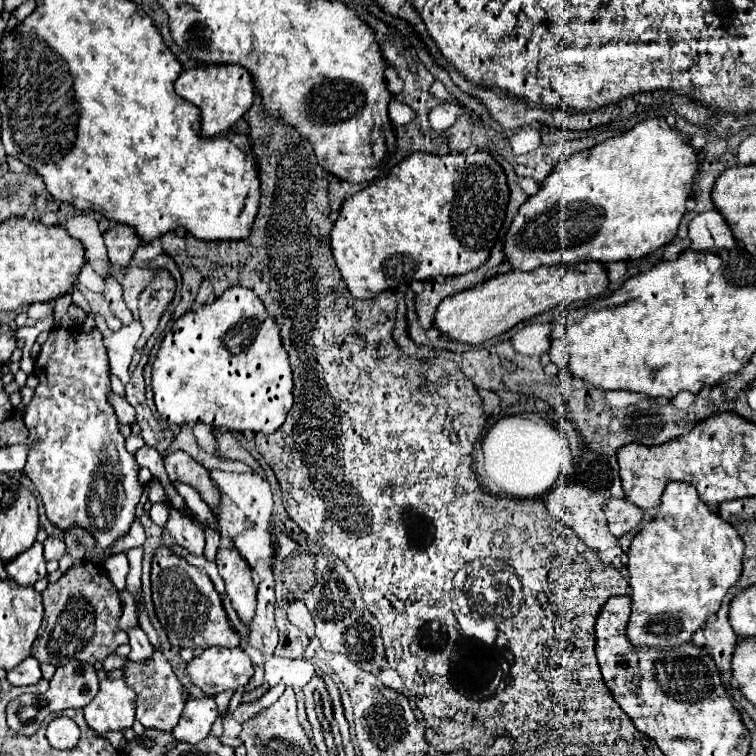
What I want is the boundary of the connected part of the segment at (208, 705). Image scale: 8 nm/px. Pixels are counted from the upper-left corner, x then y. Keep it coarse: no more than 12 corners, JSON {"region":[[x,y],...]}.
{"region":[[213,696],[185,704],[175,740],[197,744],[209,736],[217,704]]}

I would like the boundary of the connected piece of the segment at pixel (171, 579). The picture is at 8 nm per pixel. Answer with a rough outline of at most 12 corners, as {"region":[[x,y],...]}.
{"region":[[157,548],[153,604],[179,648],[235,648],[207,574]]}

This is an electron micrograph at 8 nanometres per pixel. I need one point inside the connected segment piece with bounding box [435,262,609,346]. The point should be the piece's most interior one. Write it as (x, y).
(494, 306)

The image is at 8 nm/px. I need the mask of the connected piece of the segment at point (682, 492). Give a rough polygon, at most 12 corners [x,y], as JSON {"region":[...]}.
{"region":[[687,482],[627,550],[627,640],[691,640],[743,540]]}

